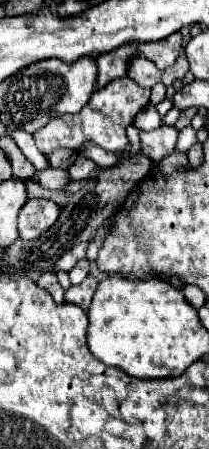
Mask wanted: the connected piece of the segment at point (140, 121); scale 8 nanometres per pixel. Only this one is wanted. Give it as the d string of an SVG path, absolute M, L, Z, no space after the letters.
M152 104L151 116L152 117L149 117L149 105L147 105L136 115L133 125L143 131L151 131L160 127L162 125L162 117Z

